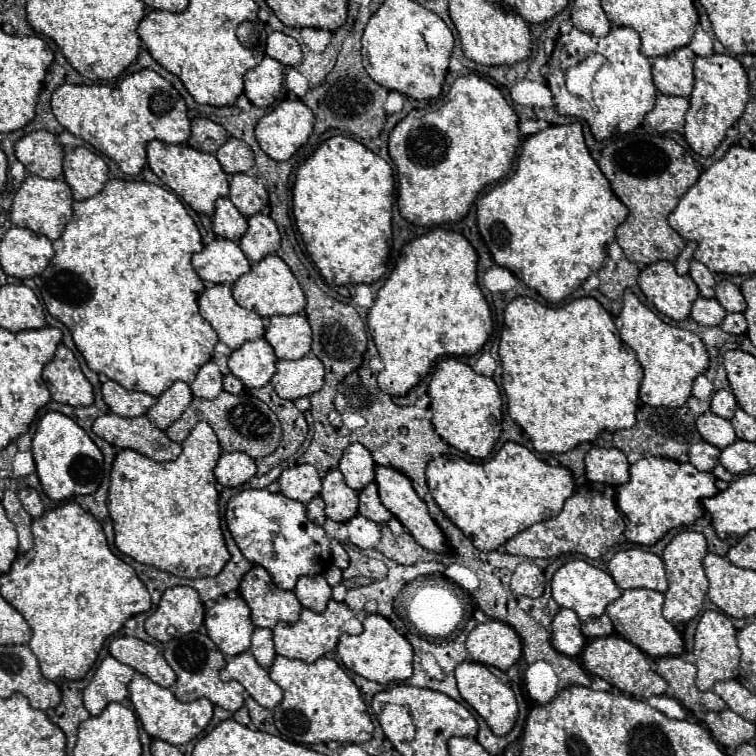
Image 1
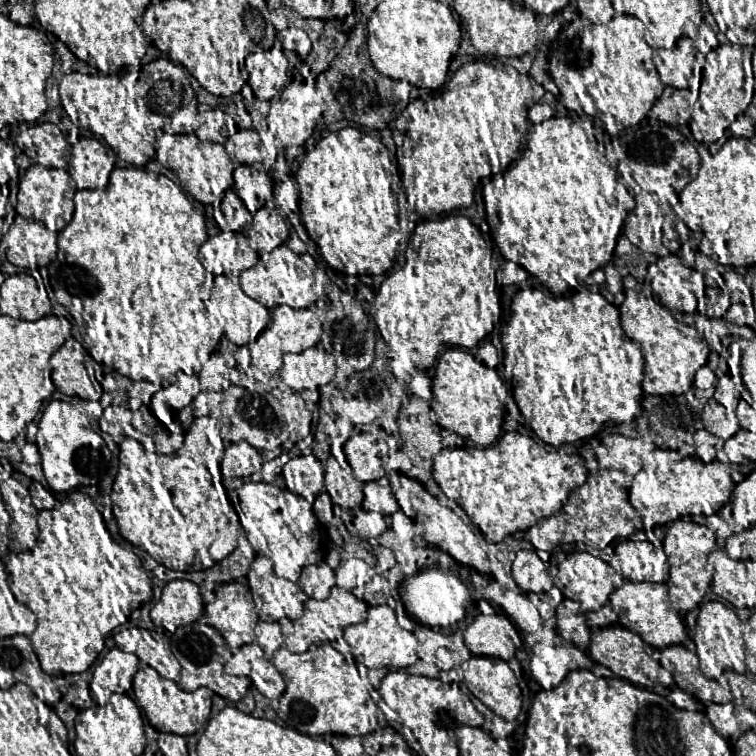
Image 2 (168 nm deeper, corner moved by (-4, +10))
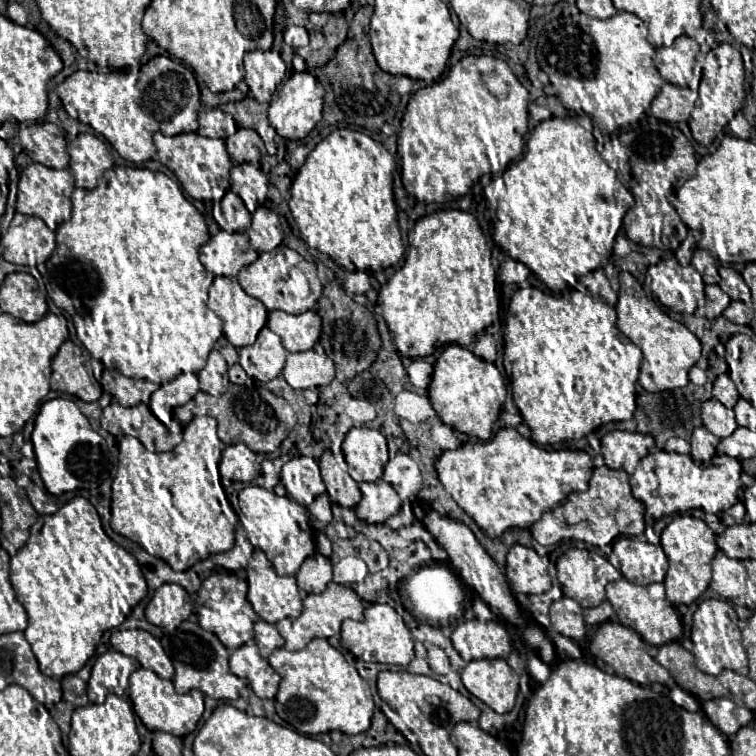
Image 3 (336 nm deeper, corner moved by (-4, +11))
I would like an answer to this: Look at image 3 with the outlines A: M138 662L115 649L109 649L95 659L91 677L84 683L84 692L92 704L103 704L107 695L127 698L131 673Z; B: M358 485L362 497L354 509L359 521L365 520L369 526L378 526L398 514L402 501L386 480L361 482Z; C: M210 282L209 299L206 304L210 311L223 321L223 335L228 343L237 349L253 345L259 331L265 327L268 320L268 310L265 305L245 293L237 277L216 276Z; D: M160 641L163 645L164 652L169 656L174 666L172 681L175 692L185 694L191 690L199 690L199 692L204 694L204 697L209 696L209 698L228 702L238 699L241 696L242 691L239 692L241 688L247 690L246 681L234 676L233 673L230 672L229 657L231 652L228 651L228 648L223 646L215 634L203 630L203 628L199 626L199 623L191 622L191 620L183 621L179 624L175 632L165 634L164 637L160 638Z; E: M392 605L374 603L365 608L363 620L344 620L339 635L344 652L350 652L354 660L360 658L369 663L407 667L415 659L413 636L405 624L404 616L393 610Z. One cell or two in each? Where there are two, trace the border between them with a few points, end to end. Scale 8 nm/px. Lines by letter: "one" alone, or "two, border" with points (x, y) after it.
A: one
B: one
C: one
D: one
E: one

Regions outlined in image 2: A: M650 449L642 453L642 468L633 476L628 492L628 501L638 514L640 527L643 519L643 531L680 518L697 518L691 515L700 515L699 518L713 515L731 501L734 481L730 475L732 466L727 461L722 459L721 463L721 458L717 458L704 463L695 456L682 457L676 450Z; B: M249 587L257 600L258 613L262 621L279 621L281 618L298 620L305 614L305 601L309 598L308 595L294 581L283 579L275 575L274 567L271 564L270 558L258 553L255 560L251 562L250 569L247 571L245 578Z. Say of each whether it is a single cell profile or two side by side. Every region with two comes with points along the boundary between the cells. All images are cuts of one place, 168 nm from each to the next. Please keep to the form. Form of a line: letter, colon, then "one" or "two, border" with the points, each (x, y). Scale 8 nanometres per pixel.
A: one
B: one

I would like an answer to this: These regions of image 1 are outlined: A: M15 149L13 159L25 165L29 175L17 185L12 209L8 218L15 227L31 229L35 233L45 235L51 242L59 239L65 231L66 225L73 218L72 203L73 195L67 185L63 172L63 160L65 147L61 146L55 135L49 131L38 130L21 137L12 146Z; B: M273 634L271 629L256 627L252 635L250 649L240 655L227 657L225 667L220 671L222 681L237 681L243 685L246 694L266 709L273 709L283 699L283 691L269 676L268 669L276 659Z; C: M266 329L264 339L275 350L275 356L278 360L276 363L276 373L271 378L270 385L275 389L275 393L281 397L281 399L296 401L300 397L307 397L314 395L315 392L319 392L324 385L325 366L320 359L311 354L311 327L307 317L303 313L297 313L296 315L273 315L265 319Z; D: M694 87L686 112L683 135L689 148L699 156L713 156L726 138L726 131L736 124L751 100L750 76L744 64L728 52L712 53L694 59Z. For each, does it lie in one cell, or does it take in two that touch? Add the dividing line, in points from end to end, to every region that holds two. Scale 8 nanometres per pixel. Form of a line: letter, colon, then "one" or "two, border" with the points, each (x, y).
A: two, border (29, 174), (36, 174), (50, 179), (63, 176)
B: two, border (248, 650), (257, 661), (267, 670)
C: two, border (310, 353), (296, 359), (278, 360)
D: one

